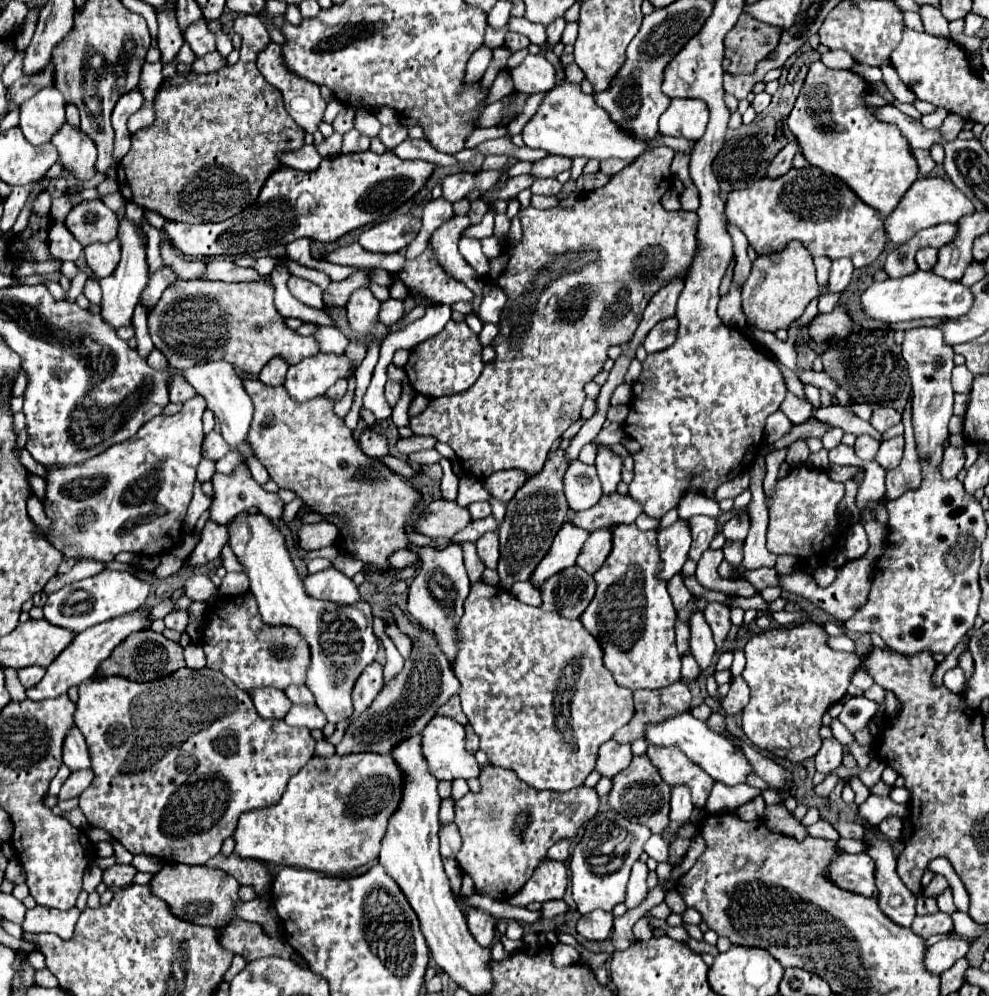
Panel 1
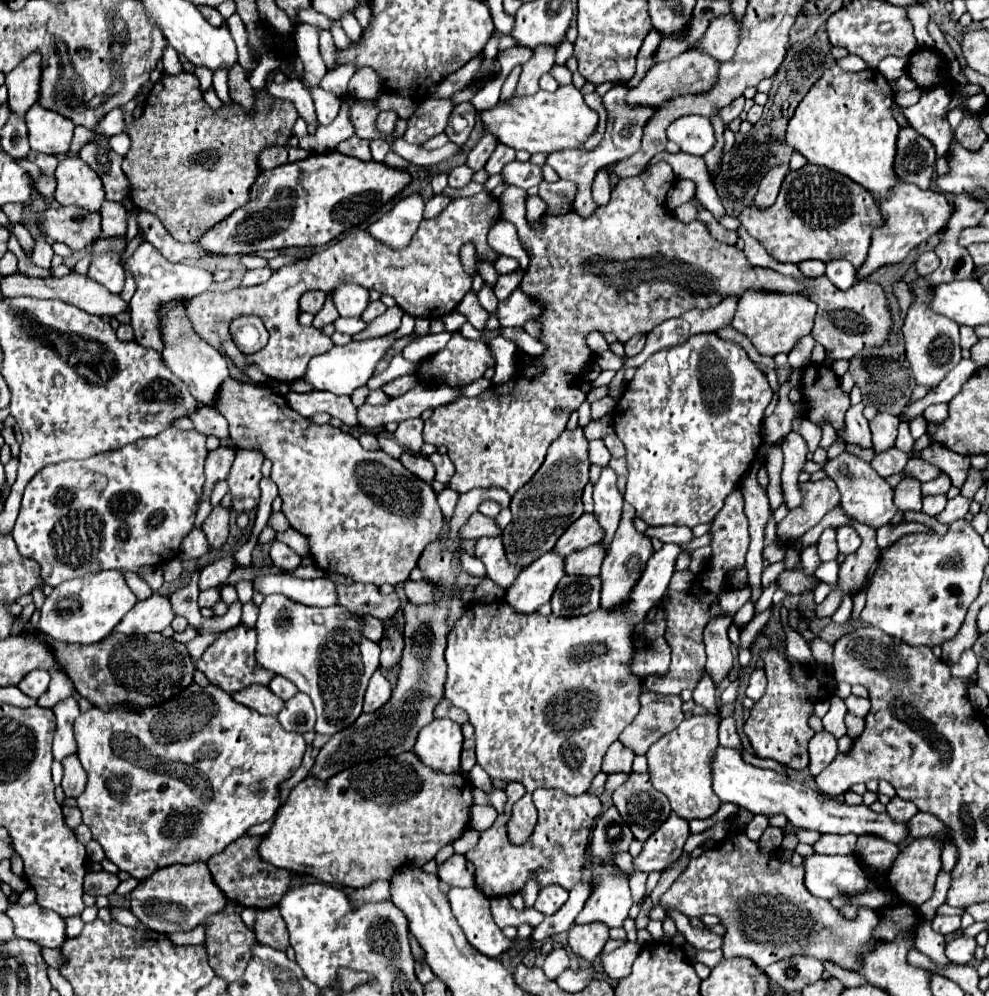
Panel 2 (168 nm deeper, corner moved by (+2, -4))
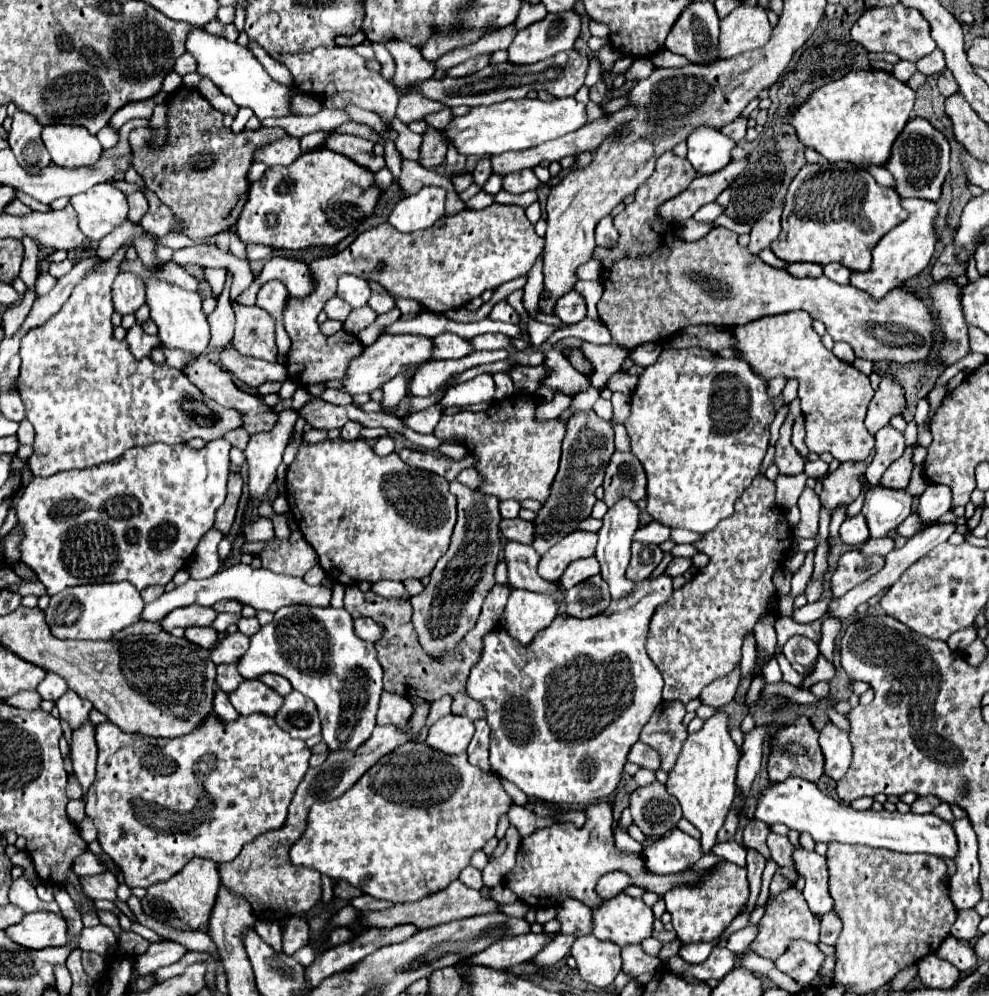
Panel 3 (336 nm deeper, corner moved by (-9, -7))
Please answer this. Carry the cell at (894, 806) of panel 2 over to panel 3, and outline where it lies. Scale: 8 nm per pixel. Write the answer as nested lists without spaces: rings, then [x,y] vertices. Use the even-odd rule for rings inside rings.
[[[917,797],[917,801],[911,805],[913,813],[931,813],[933,807],[937,807],[941,801],[937,797]]]

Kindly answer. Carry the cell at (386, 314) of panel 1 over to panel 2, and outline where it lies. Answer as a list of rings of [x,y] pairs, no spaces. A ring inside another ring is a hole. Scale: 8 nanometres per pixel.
[[[378,300],[378,302],[370,302],[368,304],[368,308],[364,310],[364,314],[362,314],[362,320],[364,322],[372,322],[374,318],[378,318],[380,314],[384,314],[386,312],[386,306]]]

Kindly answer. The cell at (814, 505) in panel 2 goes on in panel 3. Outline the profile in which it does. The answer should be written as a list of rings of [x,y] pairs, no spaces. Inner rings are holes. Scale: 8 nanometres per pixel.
[[[875,451],[865,459],[865,461],[857,461],[857,463],[841,463],[837,471],[829,473],[821,483],[823,483],[823,491],[821,491],[821,503],[833,511],[839,505],[851,505],[859,493],[861,493],[861,481],[859,477],[865,475],[867,465],[873,461]]]

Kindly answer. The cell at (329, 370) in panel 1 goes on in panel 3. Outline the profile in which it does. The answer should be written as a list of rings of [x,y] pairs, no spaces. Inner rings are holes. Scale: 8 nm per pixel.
[[[381,335],[373,345],[365,347],[363,355],[355,357],[347,369],[347,377],[343,379],[343,389],[349,395],[357,393],[371,393],[375,389],[381,389],[389,379],[393,379],[399,373],[405,373],[413,365],[423,365],[425,361],[431,359],[431,349],[433,349],[433,339],[423,337],[423,335]]]

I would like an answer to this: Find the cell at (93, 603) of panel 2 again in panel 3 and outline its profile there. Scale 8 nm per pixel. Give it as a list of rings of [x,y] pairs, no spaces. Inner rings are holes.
[[[127,581],[79,585],[51,597],[45,611],[45,621],[57,639],[111,639],[117,631],[139,621],[143,605],[145,603],[139,591]]]

